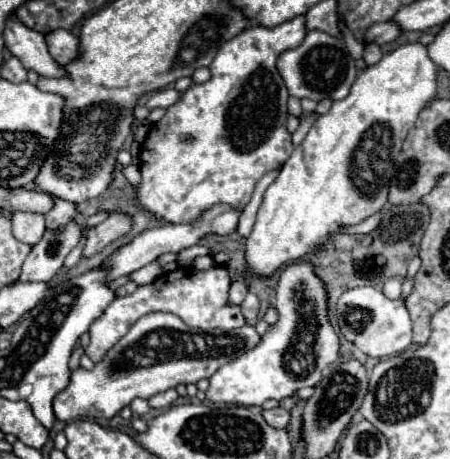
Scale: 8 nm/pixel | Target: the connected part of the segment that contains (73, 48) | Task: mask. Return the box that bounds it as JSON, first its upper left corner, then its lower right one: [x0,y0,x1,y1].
[45,30,79,65]

